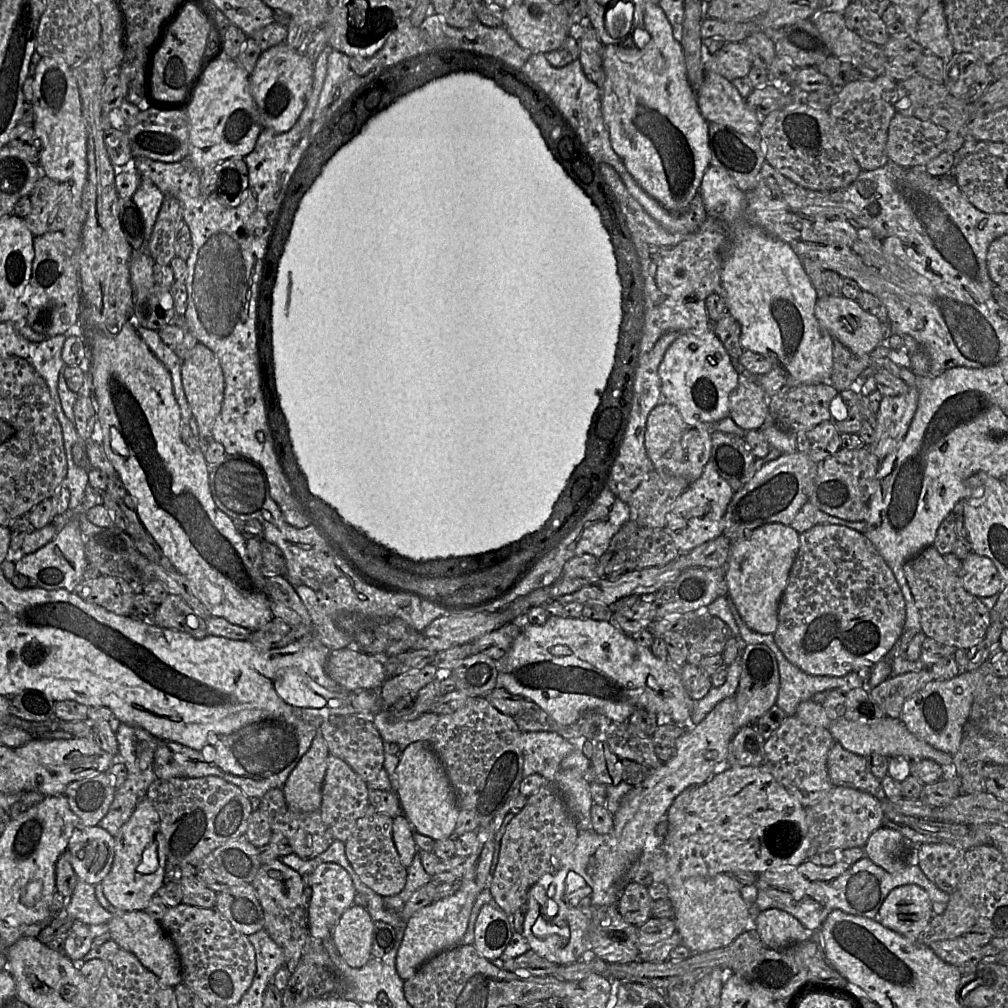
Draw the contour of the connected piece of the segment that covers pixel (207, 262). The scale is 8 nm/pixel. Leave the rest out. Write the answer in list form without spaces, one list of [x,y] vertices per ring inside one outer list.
[[[327,45],[314,62],[311,91],[295,125],[283,133],[263,128],[253,151],[244,158],[248,167],[249,186],[244,200],[237,207],[225,207],[205,197],[200,191],[201,171],[188,159],[178,163],[163,163],[147,157],[132,157],[135,170],[141,177],[132,200],[145,221],[146,244],[164,195],[179,201],[184,223],[190,230],[192,250],[186,260],[187,278],[184,283],[187,308],[181,318],[198,342],[215,354],[225,383],[221,410],[212,427],[212,439],[224,446],[226,454],[247,455],[264,470],[271,498],[278,505],[285,521],[297,529],[306,528],[310,523],[292,497],[272,449],[257,371],[255,301],[267,239],[287,182],[310,140],[310,127],[332,50]]]

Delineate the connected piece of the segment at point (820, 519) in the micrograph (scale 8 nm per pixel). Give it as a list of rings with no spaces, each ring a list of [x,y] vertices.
[[[806,502],[796,514],[790,526],[799,534],[811,529],[818,524],[836,524],[849,527],[858,532],[865,533],[867,525],[865,521],[848,521],[831,516],[819,510],[815,505]]]

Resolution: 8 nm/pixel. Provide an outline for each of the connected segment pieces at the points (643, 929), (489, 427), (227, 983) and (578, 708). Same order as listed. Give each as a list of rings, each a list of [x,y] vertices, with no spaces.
[[[650,918],[637,926],[639,960],[661,963],[668,961],[670,952],[682,944],[675,921],[667,918]]]
[[[460,72],[436,79],[404,96],[371,120],[367,128],[350,144],[341,148],[326,165],[321,176],[304,195],[295,215],[279,264],[272,314],[277,390],[288,421],[293,450],[307,477],[310,491],[335,507],[346,521],[361,528],[376,541],[413,560],[427,560],[496,550],[538,530],[549,518],[553,504],[564,489],[573,468],[584,456],[587,431],[613,366],[621,323],[621,286],[610,239],[598,210],[554,161],[520,100],[505,92],[491,79],[475,73]]]
[[[185,903],[168,906],[160,923],[178,951],[182,982],[208,1006],[237,1004],[251,986],[256,972],[255,949],[248,936],[224,918],[216,906],[205,908]]]
[[[550,616],[541,626],[521,624],[520,634],[505,656],[496,662],[500,687],[536,703],[562,726],[576,723],[587,713],[597,713],[613,722],[626,722],[639,708],[655,713],[658,725],[676,723],[687,728],[690,725],[695,701],[686,692],[679,669],[668,659],[654,656],[650,648],[637,644],[612,621]]]

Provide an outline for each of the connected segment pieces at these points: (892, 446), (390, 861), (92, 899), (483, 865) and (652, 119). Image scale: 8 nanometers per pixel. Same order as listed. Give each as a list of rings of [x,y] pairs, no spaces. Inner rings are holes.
[[[914,387],[901,395],[883,396],[875,414],[875,437],[871,451],[883,460],[893,452],[908,432],[918,406],[918,391]]]
[[[369,804],[364,815],[345,842],[345,854],[361,882],[382,897],[399,894],[407,880],[407,868],[401,863],[392,835],[393,818],[379,813]]]
[[[79,880],[72,895],[65,898],[65,909],[73,920],[87,925],[106,925],[114,915],[99,903],[94,886]]]
[[[482,826],[476,832],[476,849],[467,857],[459,890],[422,908],[406,922],[403,941],[396,957],[396,971],[404,981],[414,976],[418,968],[433,956],[461,944],[476,898],[482,891],[489,889],[495,833]]]
[[[659,4],[646,5],[643,26],[642,33],[647,38],[643,47],[623,43],[603,47],[606,78],[601,89],[602,115],[612,147],[632,177],[662,207],[680,214],[700,192],[702,179],[710,166],[709,122],[702,116],[696,93],[688,82],[681,42],[674,38],[673,28]]]

